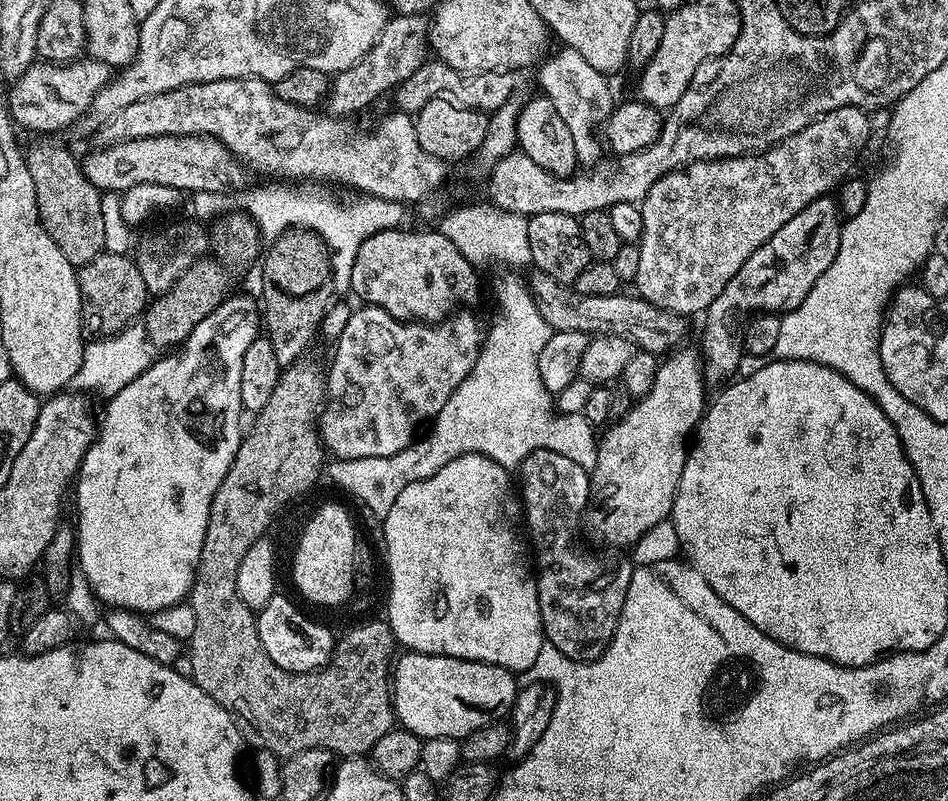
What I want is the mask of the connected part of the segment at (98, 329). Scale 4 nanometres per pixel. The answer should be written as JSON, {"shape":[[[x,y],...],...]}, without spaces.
{"shape":[[[111,250],[99,252],[90,262],[79,265],[76,277],[82,298],[84,326],[93,337],[113,336],[129,324],[137,323],[150,303],[150,293],[142,278],[142,270],[138,270],[131,255],[123,256]]]}

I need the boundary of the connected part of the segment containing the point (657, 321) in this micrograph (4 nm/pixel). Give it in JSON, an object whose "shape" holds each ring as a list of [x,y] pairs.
{"shape":[[[539,270],[533,273],[528,280],[527,291],[534,298],[538,310],[542,310],[542,318],[550,322],[553,332],[582,331],[602,336],[627,336],[637,349],[657,354],[671,353],[687,341],[684,339],[688,336],[689,317],[655,308],[653,304],[631,295],[581,296],[575,287],[560,284],[550,278],[550,274]]]}

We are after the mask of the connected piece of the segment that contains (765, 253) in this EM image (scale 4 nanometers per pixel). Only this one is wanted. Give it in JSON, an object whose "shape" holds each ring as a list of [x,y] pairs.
{"shape":[[[831,195],[819,196],[814,198],[814,202],[810,202],[810,206],[806,206],[801,212],[794,214],[794,218],[790,218],[790,222],[786,222],[786,226],[782,226],[782,230],[778,230],[778,234],[774,234],[774,238],[770,238],[765,244],[758,246],[758,250],[754,250],[754,254],[750,254],[750,258],[746,258],[746,262],[742,262],[742,270],[738,270],[738,274],[734,274],[734,278],[730,278],[730,282],[726,282],[726,286],[722,286],[722,294],[718,294],[718,298],[714,298],[714,302],[710,302],[708,311],[702,316],[704,333],[700,336],[698,348],[702,353],[704,379],[709,385],[720,383],[723,385],[733,375],[731,372],[740,364],[740,356],[742,357],[742,319],[740,320],[740,315],[743,312],[748,312],[747,314],[793,312],[804,301],[806,294],[810,294],[814,282],[818,282],[818,278],[822,278],[822,274],[826,274],[826,270],[830,270],[830,262],[834,262],[834,258],[838,254],[841,227],[842,215],[837,201]]]}

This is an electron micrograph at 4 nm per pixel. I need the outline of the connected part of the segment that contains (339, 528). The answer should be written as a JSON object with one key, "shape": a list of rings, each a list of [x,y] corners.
{"shape":[[[324,504],[309,518],[308,525],[296,540],[296,553],[292,556],[292,580],[310,603],[336,608],[339,604],[347,605],[353,599],[357,539],[352,516],[340,504]]]}

